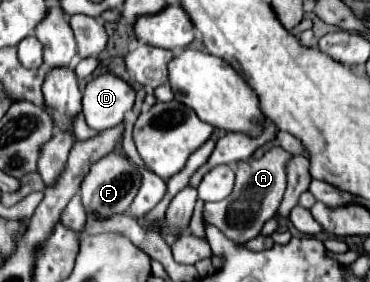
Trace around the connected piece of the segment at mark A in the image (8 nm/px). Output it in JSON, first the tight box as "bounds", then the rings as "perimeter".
{"bounds":[203,146,293,244],"perimeter":[[[275,146],[267,150],[261,158],[249,158],[249,160],[237,162],[237,180],[231,196],[227,196],[221,202],[205,204],[203,218],[215,224],[235,244],[245,244],[251,238],[259,236],[265,220],[273,218],[281,204],[281,198],[285,192],[285,164],[291,158],[293,154]]]}

